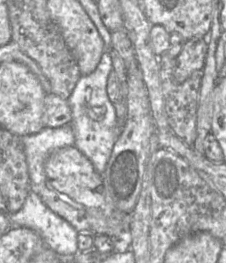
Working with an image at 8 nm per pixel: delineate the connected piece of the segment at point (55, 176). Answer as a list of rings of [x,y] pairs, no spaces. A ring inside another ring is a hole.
[[[75,146],[55,151],[45,163],[46,185],[55,191],[68,196],[73,201],[90,210],[97,210],[107,217],[122,217],[128,221],[129,215],[116,211],[107,201],[103,176],[99,174],[91,161]]]

